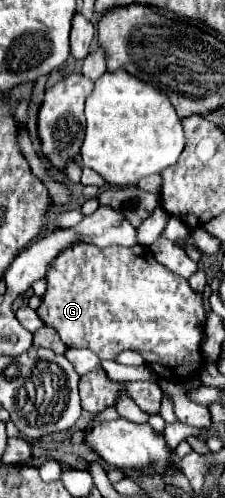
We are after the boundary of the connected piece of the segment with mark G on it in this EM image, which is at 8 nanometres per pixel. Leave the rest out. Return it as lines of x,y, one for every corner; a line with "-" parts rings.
75,243
59,253
47,269
47,291
37,315
47,327
53,327
67,347
87,347
101,359
115,359
121,351
137,351
143,355
147,367
161,379
183,383
199,375
203,365
201,341
205,329
203,293
189,287
187,279
179,279
169,269
155,261
153,253
143,247
93,247

